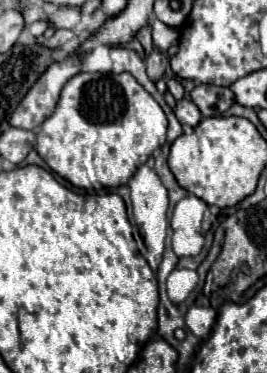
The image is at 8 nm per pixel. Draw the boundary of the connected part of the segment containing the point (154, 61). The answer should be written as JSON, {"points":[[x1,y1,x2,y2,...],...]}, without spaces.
{"points":[[154,49,152,53,148,53,148,57,146,57,146,71,148,71,148,77,154,83,164,77,166,67,168,67,168,59,166,59,166,55,162,51]]}

